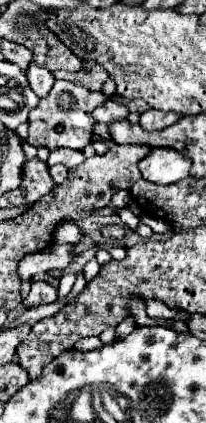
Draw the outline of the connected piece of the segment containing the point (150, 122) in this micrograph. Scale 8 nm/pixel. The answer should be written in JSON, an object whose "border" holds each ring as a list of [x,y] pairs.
{"border":[[[151,108],[151,110],[147,110],[147,112],[141,114],[139,124],[141,124],[143,130],[153,132],[153,130],[163,130],[163,128],[175,124],[179,118],[181,118],[181,116],[175,114],[175,112],[161,112],[161,110],[153,110],[153,108]]]}

